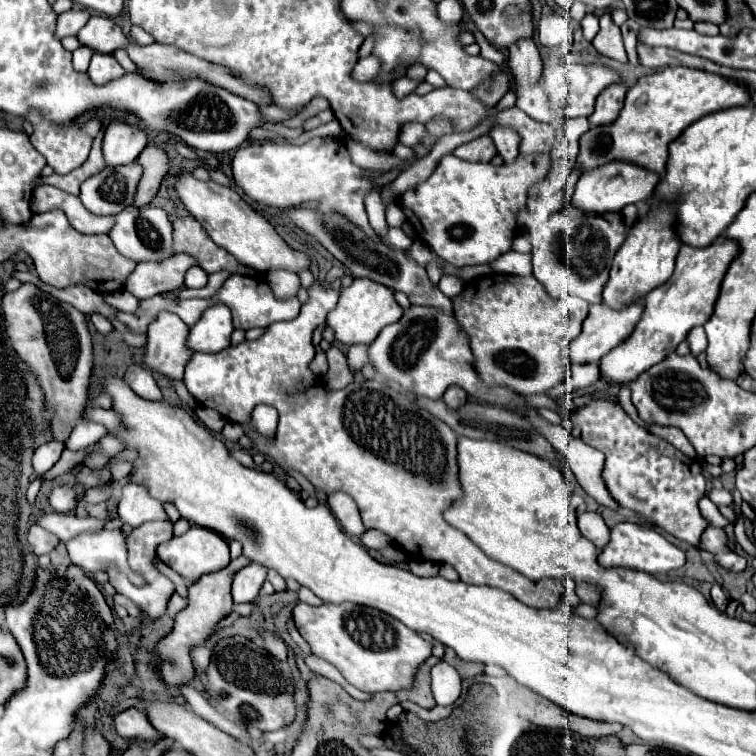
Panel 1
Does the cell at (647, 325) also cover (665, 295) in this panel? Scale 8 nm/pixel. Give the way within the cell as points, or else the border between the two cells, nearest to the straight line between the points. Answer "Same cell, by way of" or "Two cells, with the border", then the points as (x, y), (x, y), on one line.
Same cell, by way of (656, 321)

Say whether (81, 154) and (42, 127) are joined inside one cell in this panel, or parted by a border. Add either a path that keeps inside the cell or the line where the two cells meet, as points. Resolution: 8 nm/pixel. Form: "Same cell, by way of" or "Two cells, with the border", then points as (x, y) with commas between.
Same cell, by way of (75, 151), (69, 134)

